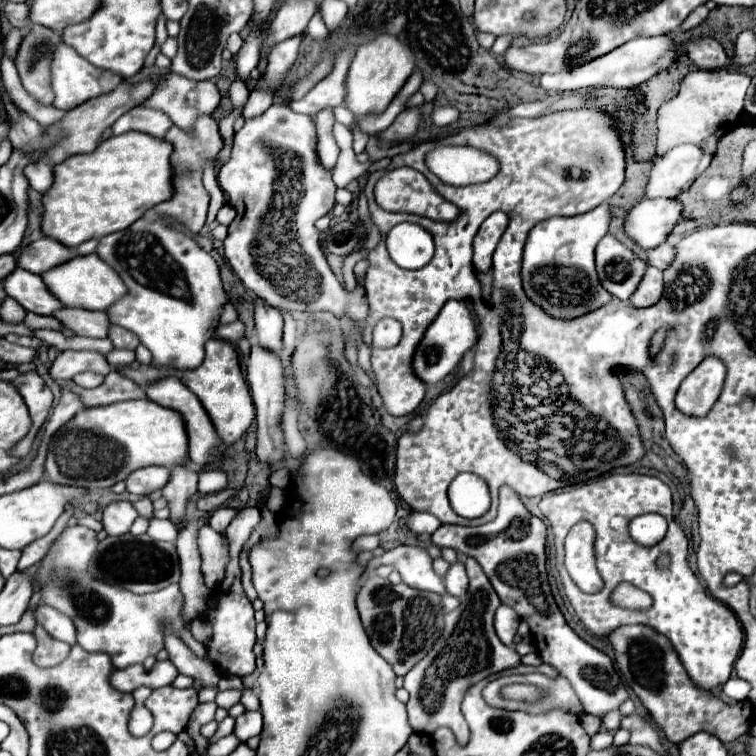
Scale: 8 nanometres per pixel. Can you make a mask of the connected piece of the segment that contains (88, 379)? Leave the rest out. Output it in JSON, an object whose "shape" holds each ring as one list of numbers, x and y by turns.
{"shape":[[86,371,86,373,78,373,78,375,74,375,74,383,76,385,80,385,80,387,86,387,86,389,92,389,92,387,98,387,100,383,102,383,102,375,100,377,96,377,94,373,90,373,90,371]]}

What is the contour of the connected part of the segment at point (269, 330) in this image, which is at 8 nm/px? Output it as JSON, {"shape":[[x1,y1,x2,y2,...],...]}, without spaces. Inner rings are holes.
{"shape":[[262,299,254,301,254,329,258,343,274,353,282,351,282,315,276,307,264,303]]}

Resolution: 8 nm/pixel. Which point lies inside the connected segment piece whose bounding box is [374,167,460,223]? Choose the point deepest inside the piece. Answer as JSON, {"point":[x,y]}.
{"point":[402,189]}

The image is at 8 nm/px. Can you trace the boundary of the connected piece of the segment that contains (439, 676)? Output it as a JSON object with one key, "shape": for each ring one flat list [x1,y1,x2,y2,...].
{"shape":[[468,557,464,565,470,577,470,587,468,593,462,597,462,605,444,615,446,627,440,641,404,677,404,689,410,693,410,701,406,703,408,723,418,733,426,735,432,735,438,727,450,727,460,745,466,745,470,739,468,723,460,713,464,693,480,679,516,667,520,663,520,655,514,649,506,647,494,631,494,613,500,605,498,595,494,595,490,581,474,559]]}

